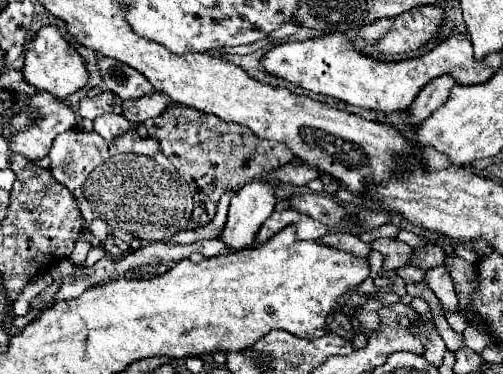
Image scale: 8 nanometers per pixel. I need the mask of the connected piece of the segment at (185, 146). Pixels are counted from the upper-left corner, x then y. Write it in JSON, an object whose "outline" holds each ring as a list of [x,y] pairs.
{"outline":[[[172,104],[172,108],[166,108],[166,112],[162,112],[162,116],[146,120],[142,126],[152,138],[158,138],[162,152],[166,152],[166,158],[190,184],[194,198],[192,220],[198,226],[206,226],[214,218],[222,194],[266,174],[268,170],[276,170],[294,158],[286,144],[258,138],[254,132],[250,132],[250,128],[242,124],[224,122],[214,114],[198,112],[182,104]]]}

